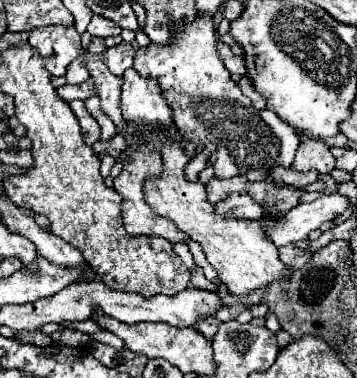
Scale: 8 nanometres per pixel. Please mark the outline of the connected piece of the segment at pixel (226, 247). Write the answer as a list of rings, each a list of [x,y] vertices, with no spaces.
[[[166,139],[162,147],[162,173],[158,177],[148,177],[144,181],[144,197],[148,205],[162,217],[168,217],[176,227],[186,233],[192,241],[198,241],[216,269],[220,281],[228,287],[232,295],[244,295],[254,289],[264,289],[276,279],[288,277],[288,269],[278,259],[278,247],[268,243],[260,221],[248,221],[238,217],[222,217],[214,211],[214,205],[208,203],[204,185],[200,181],[186,181],[184,165],[192,159],[196,151],[186,153],[184,145]]]

